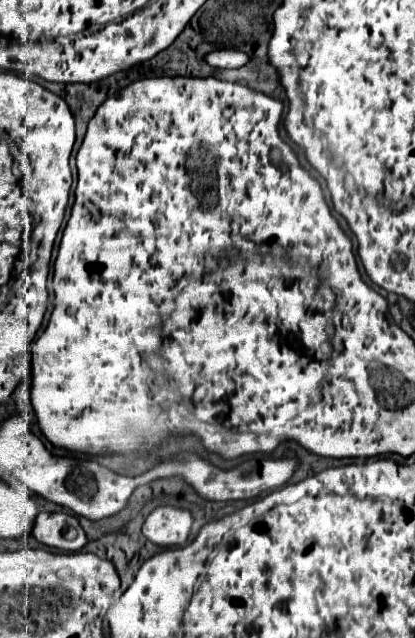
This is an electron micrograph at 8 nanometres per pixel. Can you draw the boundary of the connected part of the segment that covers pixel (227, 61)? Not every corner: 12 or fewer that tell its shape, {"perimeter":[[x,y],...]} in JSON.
{"perimeter":[[218,49],[204,57],[210,67],[238,69],[248,55],[236,49]]}

